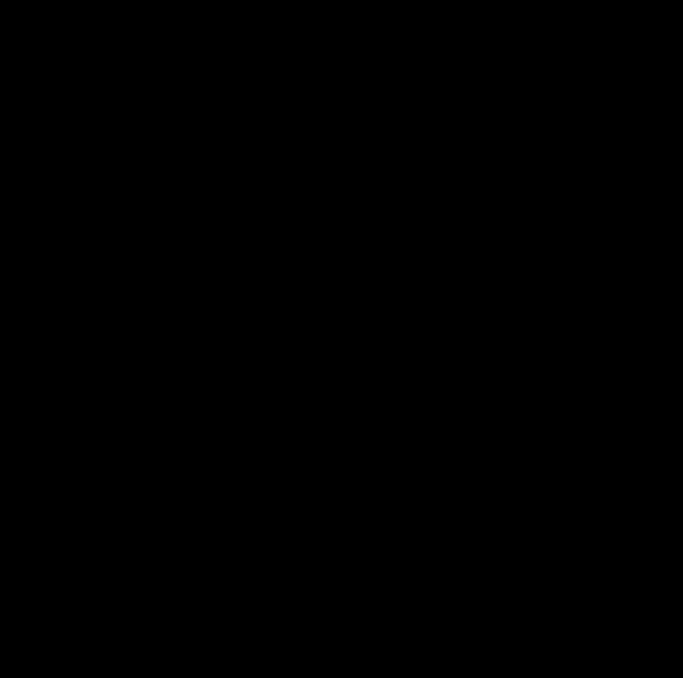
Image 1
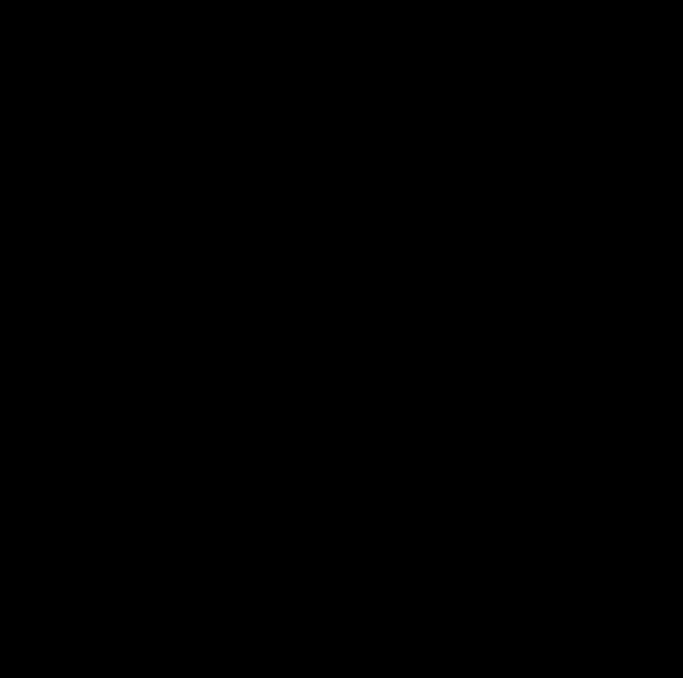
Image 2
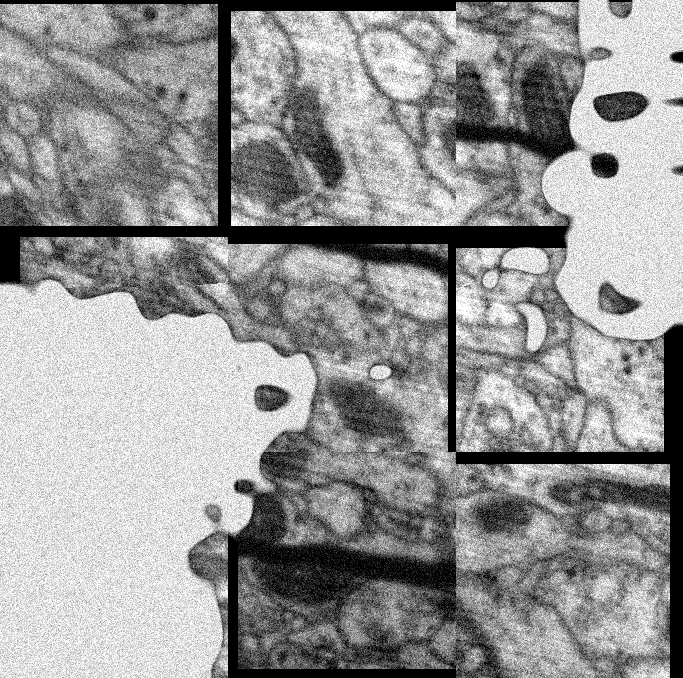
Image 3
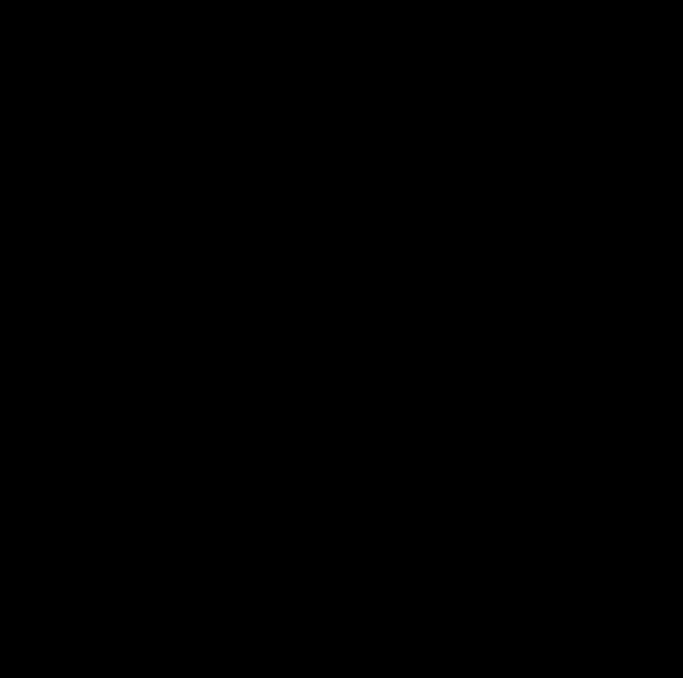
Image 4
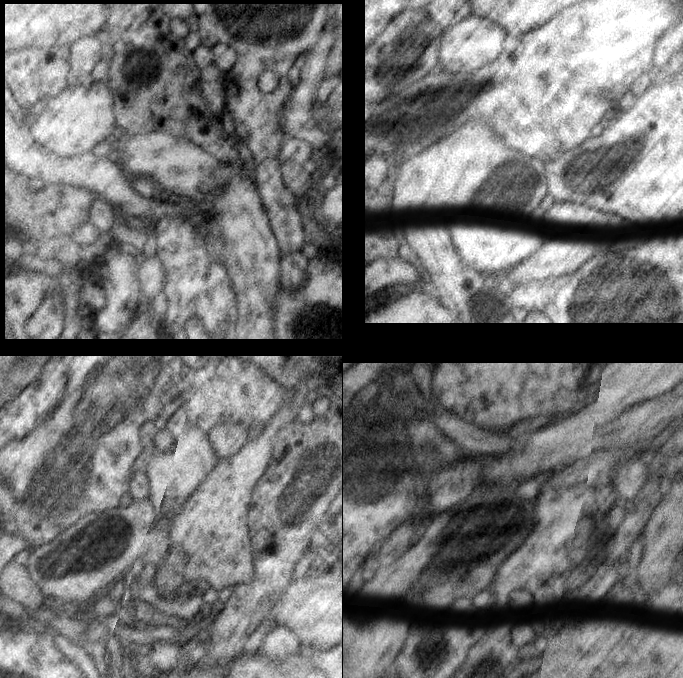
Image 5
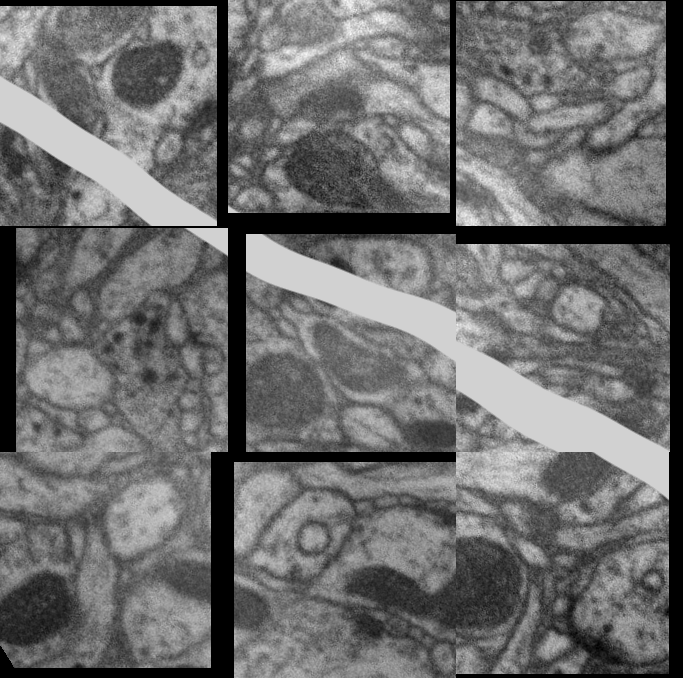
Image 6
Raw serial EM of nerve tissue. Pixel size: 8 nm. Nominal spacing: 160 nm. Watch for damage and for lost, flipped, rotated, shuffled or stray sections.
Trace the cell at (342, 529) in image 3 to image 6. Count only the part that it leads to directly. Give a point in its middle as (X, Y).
(577, 308)

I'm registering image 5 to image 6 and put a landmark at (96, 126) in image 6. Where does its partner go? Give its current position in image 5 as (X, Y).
(229, 299)

